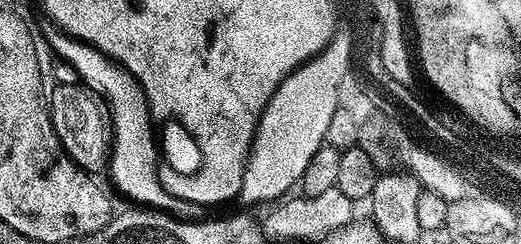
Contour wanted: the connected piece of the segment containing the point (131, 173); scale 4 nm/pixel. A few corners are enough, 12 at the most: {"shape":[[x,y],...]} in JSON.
{"shape":[[42,16],[47,44],[108,107],[108,174],[134,201],[182,222],[195,203],[163,188],[142,85]]}

